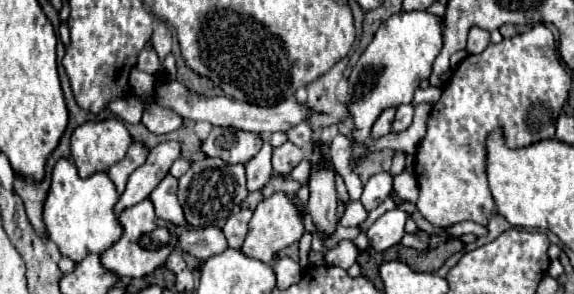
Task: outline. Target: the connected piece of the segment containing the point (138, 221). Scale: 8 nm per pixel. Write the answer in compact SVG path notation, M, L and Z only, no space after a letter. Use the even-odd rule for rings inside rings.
M143 200L143 202L139 202L139 204L135 204L135 206L127 208L127 210L123 210L119 214L119 224L123 228L121 238L113 246L109 246L105 252L101 252L99 258L101 258L101 264L103 264L105 270L109 270L109 272L113 272L113 274L117 274L121 278L143 278L145 274L149 274L157 266L161 266L167 260L169 252L175 248L177 226L167 222L167 220L157 218L157 214L153 212L153 206L151 206L149 200ZM157 228L167 228L169 230L171 238L169 238L167 244L159 244L159 242L151 240L149 234L153 230L157 230Z

